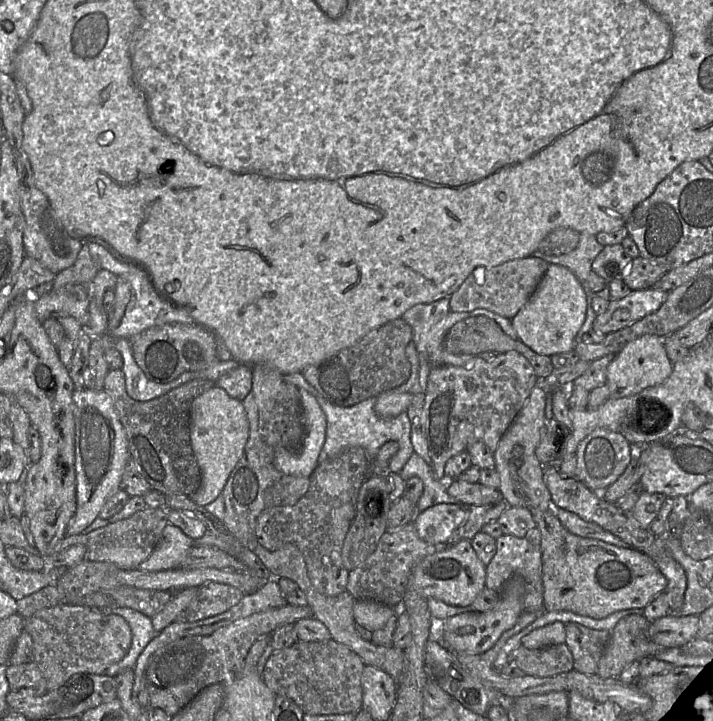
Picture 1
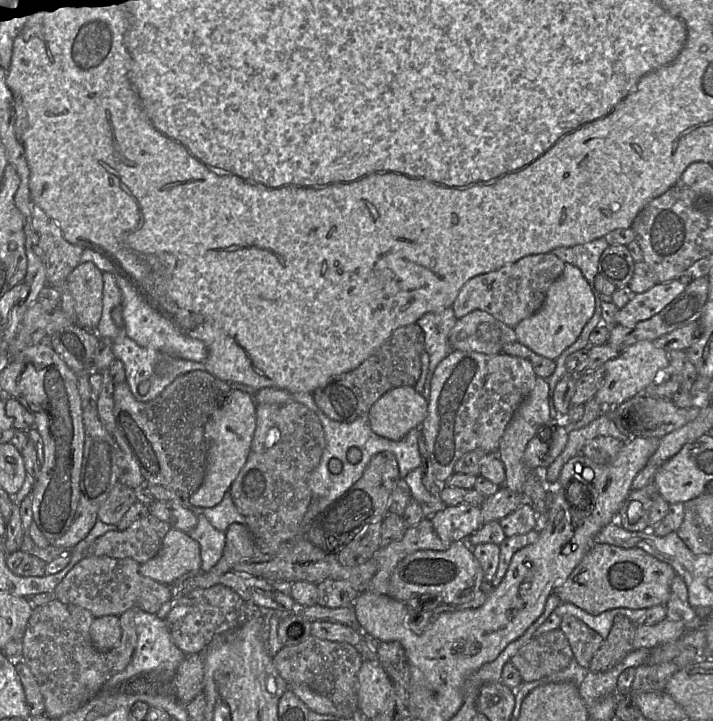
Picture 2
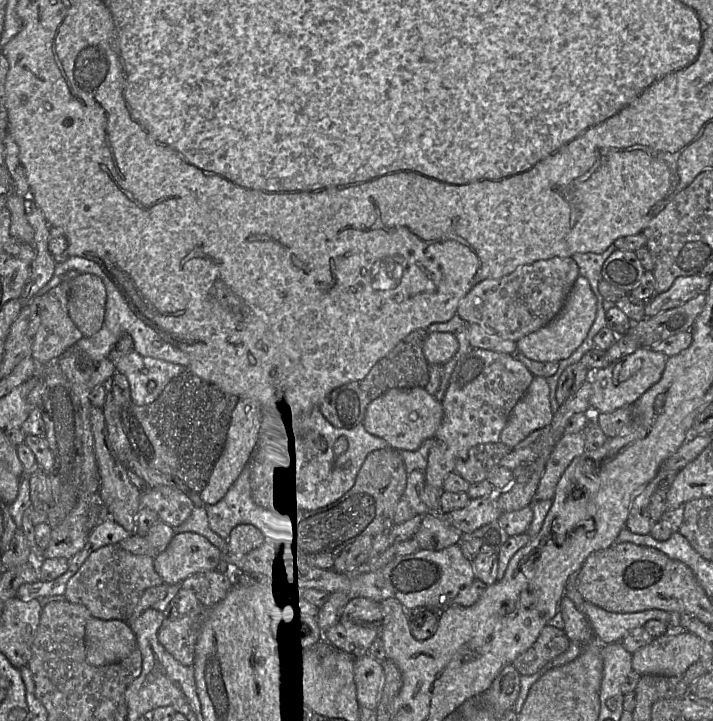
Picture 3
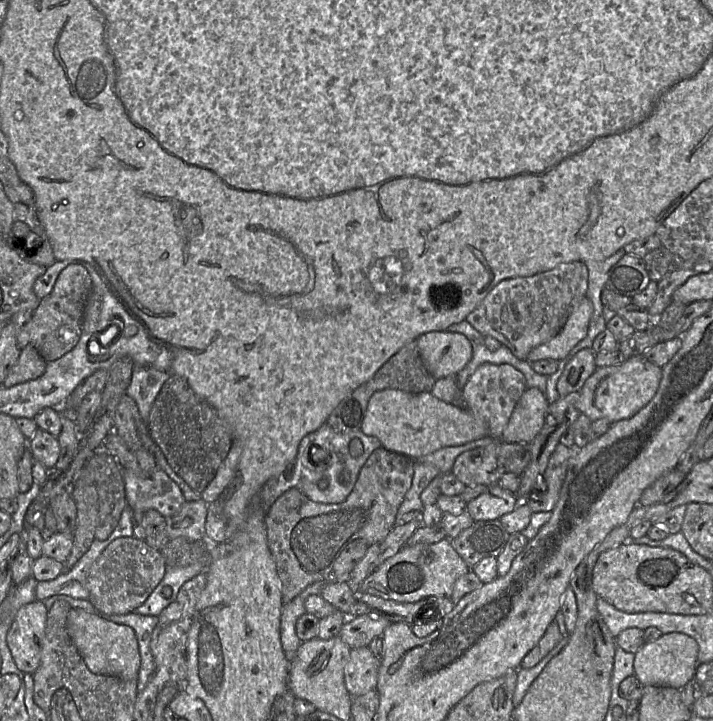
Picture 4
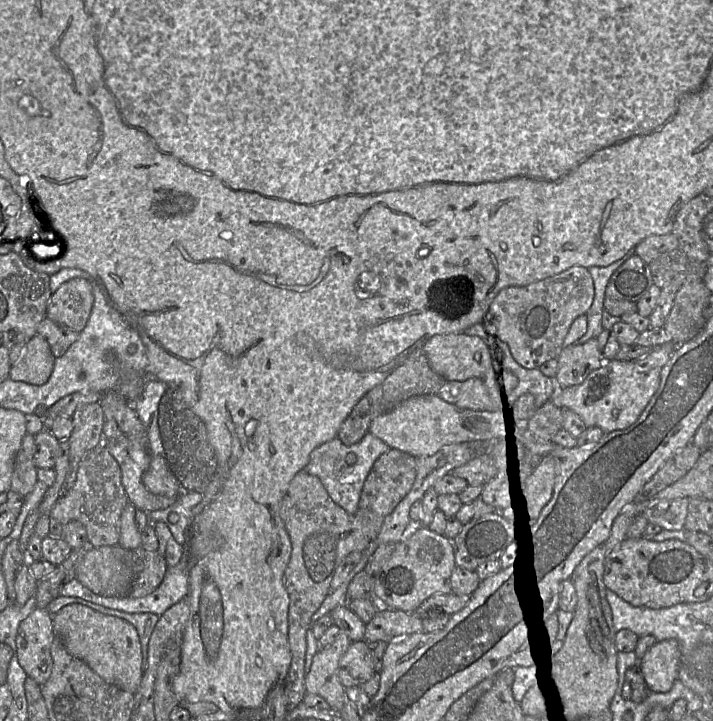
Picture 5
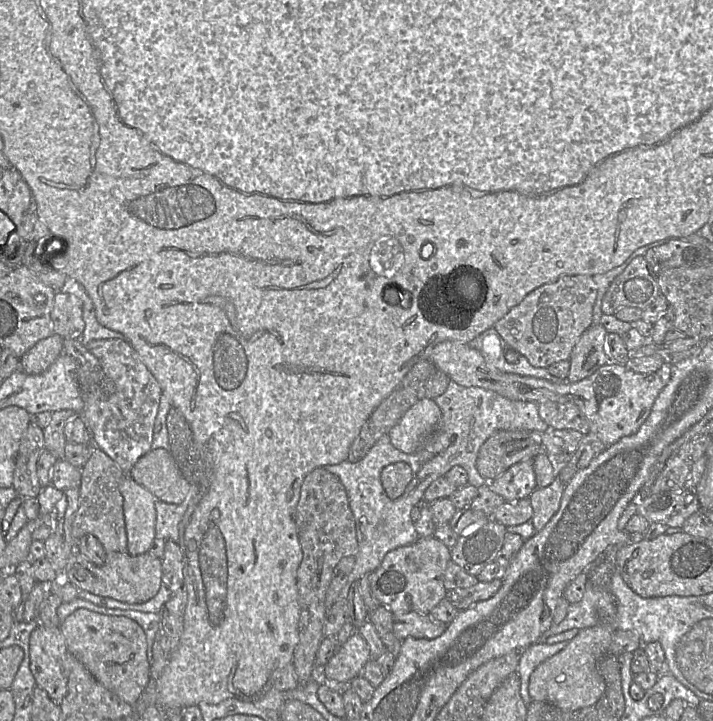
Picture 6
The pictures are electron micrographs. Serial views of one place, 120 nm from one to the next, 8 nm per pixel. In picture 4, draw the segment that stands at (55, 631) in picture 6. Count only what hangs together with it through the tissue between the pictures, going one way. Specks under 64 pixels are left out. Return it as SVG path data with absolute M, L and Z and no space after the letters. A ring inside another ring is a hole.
M43 601L28 603L17 611L7 633L7 645L15 664L23 673L33 675L39 667L47 615Z

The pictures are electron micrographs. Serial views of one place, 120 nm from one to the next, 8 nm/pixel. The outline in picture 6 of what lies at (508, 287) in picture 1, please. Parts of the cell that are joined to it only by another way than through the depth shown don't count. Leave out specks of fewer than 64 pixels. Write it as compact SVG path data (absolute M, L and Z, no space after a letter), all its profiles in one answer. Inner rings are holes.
M565 276L530 292L517 306L498 320L493 329L511 349L526 358L532 366L547 368L554 363L569 360L581 335L593 324L593 307L596 297L597 285L591 276Z

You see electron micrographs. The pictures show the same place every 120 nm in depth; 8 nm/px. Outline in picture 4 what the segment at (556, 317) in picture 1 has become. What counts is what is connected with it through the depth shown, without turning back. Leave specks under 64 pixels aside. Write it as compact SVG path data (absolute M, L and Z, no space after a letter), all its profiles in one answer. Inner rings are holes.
M588 297L583 298L568 317L562 330L548 342L530 351L527 356L529 363L545 359L564 359L571 349L586 337L592 313L592 302Z

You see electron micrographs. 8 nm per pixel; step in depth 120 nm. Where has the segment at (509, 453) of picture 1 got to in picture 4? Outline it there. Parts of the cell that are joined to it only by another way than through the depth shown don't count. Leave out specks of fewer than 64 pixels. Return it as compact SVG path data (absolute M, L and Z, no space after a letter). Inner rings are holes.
M528 388L517 403L500 441L529 444L545 425L550 403L538 388Z

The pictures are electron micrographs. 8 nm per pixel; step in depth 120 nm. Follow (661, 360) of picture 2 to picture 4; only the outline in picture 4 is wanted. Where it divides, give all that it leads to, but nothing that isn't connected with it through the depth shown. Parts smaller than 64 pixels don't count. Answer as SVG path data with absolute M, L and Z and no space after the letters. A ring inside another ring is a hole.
M633 356L619 365L597 368L580 389L576 408L592 422L601 418L610 422L629 419L651 401L661 379L662 368L643 356Z

